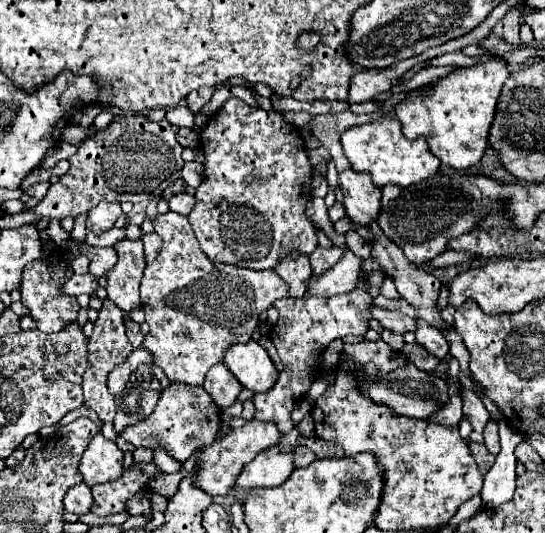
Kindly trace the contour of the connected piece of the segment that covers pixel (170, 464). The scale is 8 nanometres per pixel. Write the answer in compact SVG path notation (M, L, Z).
M155 448L155 464L165 472L165 474L173 474L173 472L179 472L181 468L183 468L183 464L181 462L175 462L165 450L159 450L159 448Z

